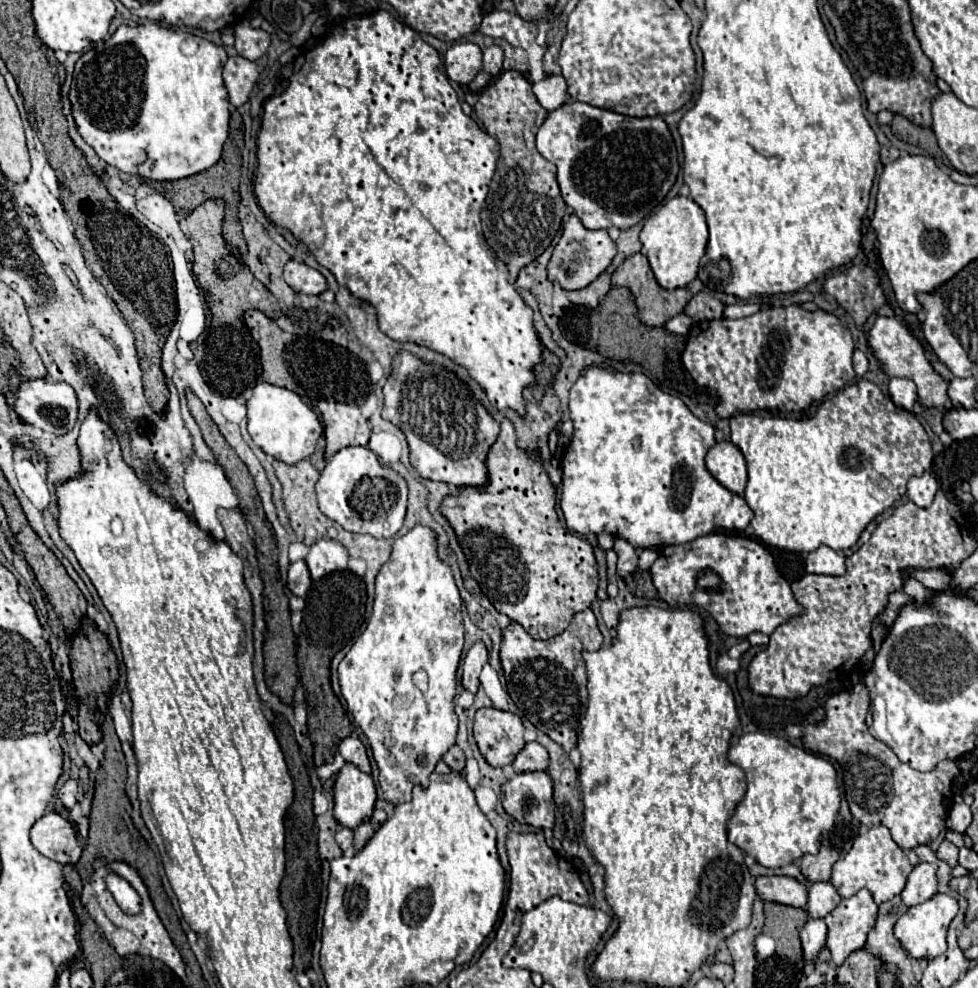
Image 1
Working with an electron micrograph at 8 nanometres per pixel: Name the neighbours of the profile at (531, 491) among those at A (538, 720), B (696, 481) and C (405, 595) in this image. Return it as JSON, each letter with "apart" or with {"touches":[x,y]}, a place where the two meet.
{"A":{"touches":[553,635]},"B":{"touches":[573,530]},"C":"apart"}

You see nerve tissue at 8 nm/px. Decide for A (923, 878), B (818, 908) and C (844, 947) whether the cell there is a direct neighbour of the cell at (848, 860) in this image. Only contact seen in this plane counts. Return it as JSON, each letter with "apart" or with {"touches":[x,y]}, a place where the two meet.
{"A":{"touches":[906,881]},"B":{"touches":[835,889]},"C":{"touches":[861,889]}}

